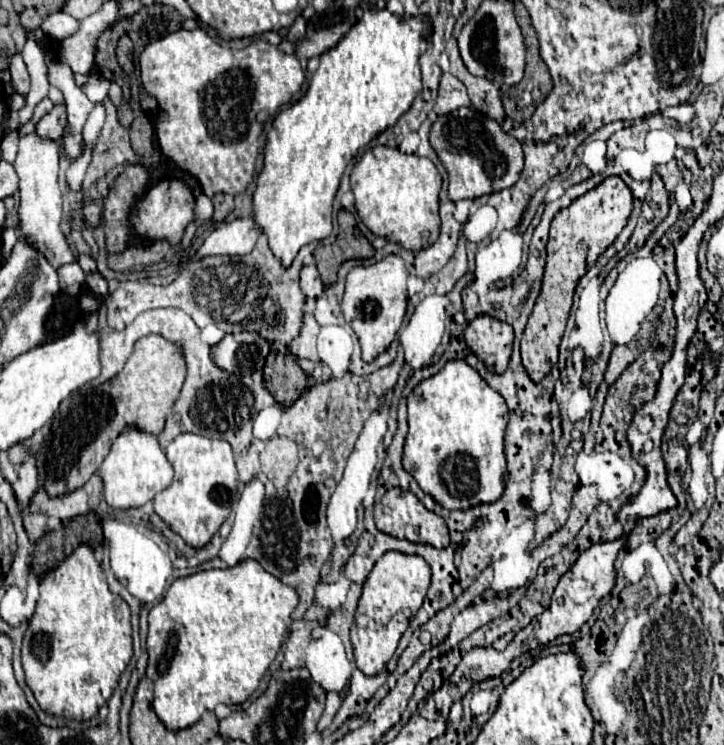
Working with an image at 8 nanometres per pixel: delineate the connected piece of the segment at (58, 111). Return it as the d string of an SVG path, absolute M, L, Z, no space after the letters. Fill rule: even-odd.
M55 106L49 114L45 114L37 124L35 124L35 134L39 138L49 138L49 140L61 140L63 130L65 130L65 106Z

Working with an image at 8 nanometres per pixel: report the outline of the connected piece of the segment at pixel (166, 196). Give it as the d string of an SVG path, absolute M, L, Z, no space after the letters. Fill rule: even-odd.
M167 178L153 186L143 200L139 200L139 208L135 208L135 232L149 238L149 240L171 240L171 244L179 244L187 224L195 218L193 216L195 198L193 192L181 180Z

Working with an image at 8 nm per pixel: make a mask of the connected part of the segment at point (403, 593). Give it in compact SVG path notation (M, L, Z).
M397 550L385 552L369 572L363 594L359 598L355 622L351 626L351 644L357 668L367 674L379 674L389 658L393 656L399 638L409 626L409 620L421 608L423 598L431 584L431 568L429 564L417 554L403 554Z

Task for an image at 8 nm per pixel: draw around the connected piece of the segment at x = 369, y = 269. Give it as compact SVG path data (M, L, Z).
M389 254L369 266L355 266L347 274L345 296L341 302L345 320L351 322L365 362L373 362L393 342L407 312L407 266L401 256Z

